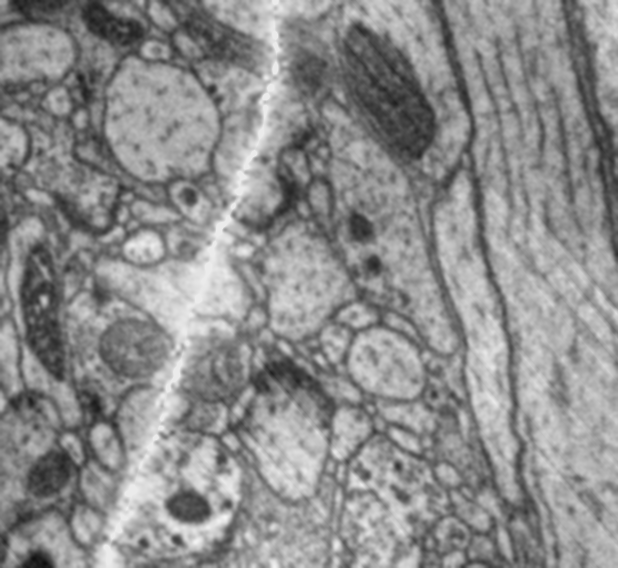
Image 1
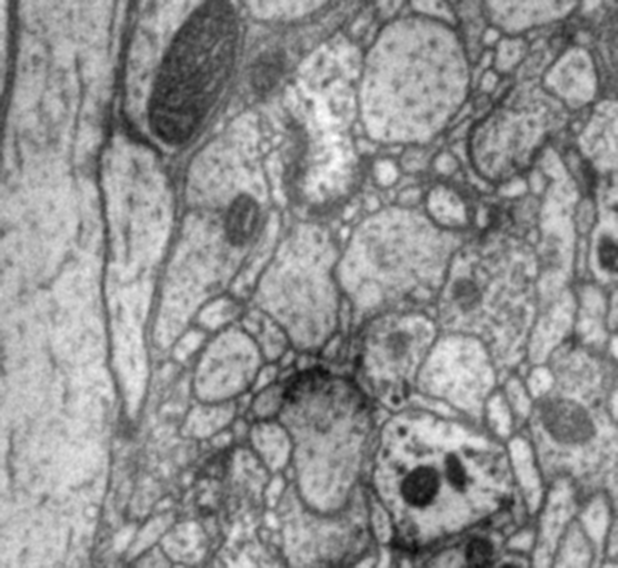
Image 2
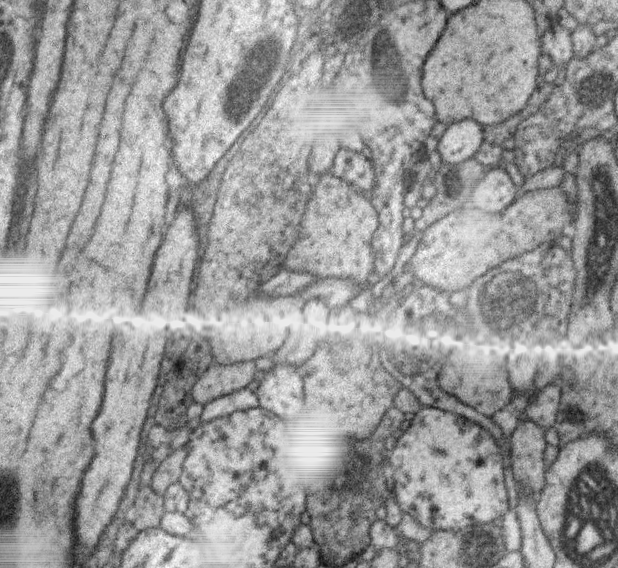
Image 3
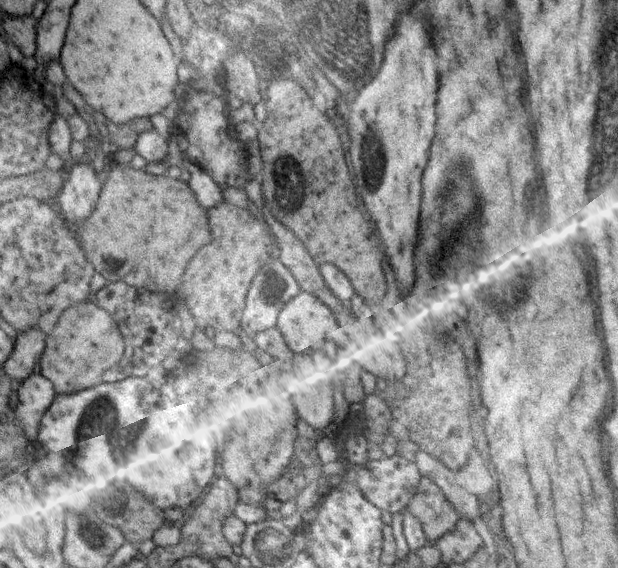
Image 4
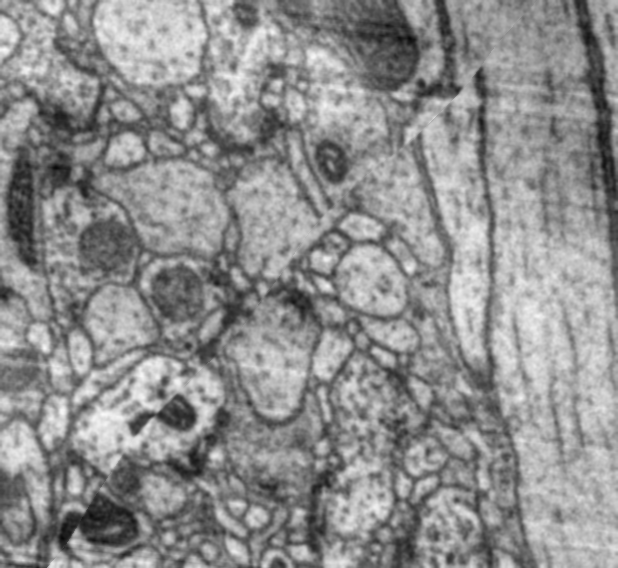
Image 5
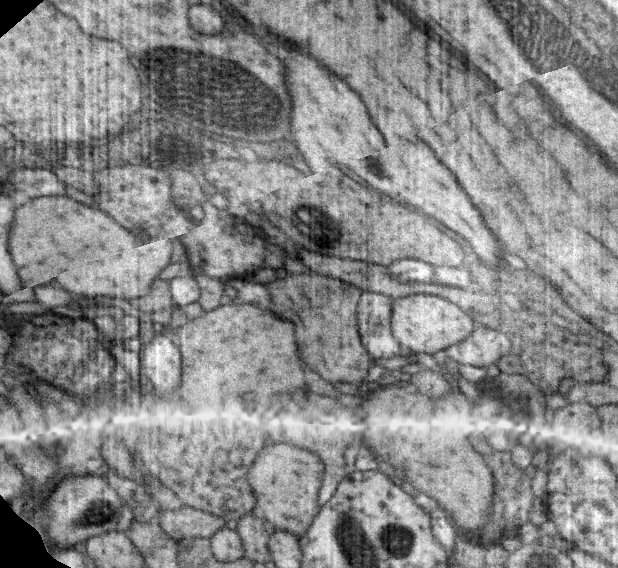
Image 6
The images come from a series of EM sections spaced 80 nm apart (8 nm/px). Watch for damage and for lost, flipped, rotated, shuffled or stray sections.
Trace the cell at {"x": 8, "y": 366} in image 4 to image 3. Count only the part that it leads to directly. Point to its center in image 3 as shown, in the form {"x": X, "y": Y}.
{"x": 527, "y": 441}

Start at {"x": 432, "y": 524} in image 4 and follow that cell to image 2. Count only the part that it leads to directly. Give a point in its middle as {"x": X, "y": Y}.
{"x": 154, "y": 563}

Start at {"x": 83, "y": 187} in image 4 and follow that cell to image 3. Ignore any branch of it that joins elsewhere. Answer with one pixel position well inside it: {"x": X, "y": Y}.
{"x": 494, "y": 190}

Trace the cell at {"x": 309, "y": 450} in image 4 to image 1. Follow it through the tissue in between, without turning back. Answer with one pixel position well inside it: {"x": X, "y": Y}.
{"x": 292, "y": 540}

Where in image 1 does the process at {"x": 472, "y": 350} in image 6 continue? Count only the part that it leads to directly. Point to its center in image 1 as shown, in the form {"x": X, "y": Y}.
{"x": 416, "y": 415}

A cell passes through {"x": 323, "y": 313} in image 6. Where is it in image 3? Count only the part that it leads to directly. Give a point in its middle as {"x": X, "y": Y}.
{"x": 333, "y": 241}

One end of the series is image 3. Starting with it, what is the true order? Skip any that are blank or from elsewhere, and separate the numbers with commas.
3, 1, 5, 2, 6, 4

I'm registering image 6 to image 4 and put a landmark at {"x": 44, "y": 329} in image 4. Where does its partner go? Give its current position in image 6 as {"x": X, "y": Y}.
{"x": 248, "y": 502}

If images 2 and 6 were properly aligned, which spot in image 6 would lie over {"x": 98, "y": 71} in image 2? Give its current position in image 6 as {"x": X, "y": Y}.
{"x": 292, "y": 28}

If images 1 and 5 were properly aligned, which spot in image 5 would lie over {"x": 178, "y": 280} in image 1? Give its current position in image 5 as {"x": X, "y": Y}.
{"x": 157, "y": 178}

